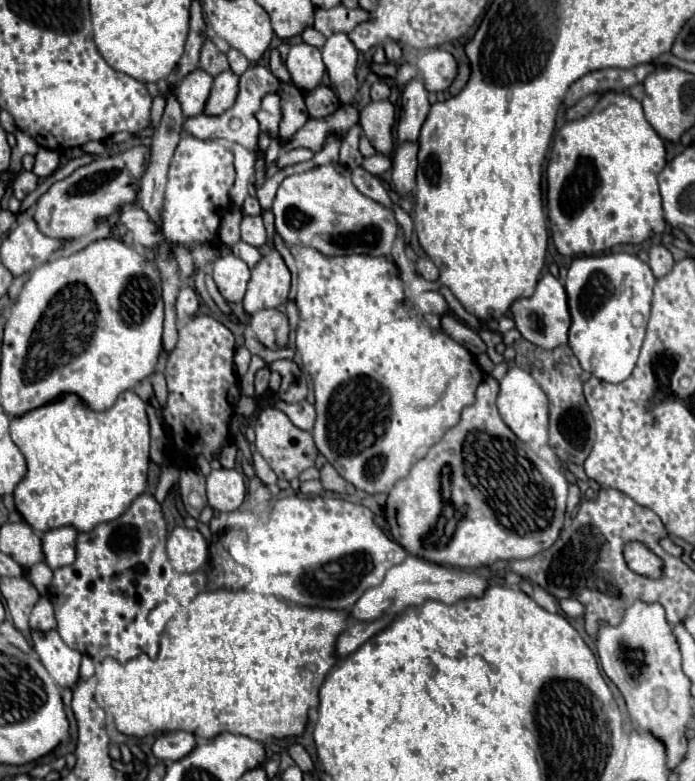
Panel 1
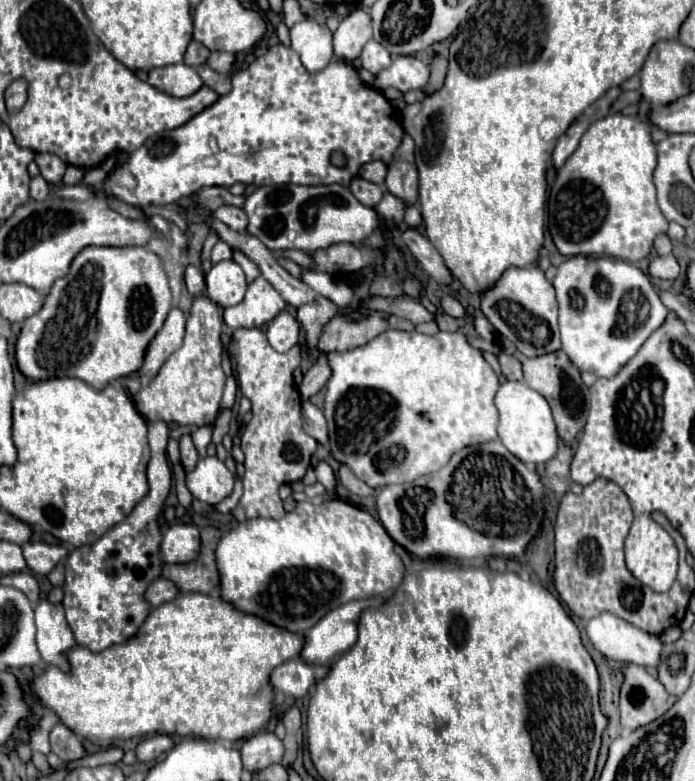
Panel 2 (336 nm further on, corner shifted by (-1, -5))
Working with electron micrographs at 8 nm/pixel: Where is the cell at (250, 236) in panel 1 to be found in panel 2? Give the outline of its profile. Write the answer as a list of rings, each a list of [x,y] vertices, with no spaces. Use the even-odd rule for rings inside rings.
[[[222,206],[214,212],[214,216],[224,222],[228,228],[236,230],[236,232],[246,232],[246,212],[242,208],[236,208],[236,206]]]

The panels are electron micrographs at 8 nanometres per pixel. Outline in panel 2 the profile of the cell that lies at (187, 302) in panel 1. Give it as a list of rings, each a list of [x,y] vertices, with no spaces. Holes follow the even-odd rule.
[[[174,306],[162,326],[162,330],[154,336],[154,340],[150,342],[148,346],[148,352],[146,352],[146,362],[144,366],[140,368],[142,374],[158,374],[160,366],[166,362],[166,358],[178,350],[182,346],[182,340],[184,340],[184,326],[186,326],[186,316],[184,312]]]

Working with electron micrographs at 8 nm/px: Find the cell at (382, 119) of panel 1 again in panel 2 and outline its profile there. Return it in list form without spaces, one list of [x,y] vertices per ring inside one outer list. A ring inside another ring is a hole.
[[[372,160],[372,162],[366,162],[362,168],[360,168],[360,176],[368,182],[374,182],[374,184],[384,184],[384,178],[386,178],[386,164],[380,162],[380,160]]]

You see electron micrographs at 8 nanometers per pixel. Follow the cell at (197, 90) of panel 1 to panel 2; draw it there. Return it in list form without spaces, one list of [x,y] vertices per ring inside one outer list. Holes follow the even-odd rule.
[[[182,62],[150,70],[148,84],[170,96],[176,96],[176,98],[192,96],[194,92],[198,92],[202,88],[202,80],[200,80],[198,72],[192,66],[186,66]]]

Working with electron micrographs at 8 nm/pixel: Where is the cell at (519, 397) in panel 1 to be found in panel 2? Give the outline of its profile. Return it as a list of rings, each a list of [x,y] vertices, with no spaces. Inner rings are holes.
[[[504,382],[496,394],[496,408],[500,412],[498,436],[500,442],[524,464],[542,464],[548,462],[558,450],[558,432],[552,418],[550,404],[542,394],[528,388],[524,382]]]

